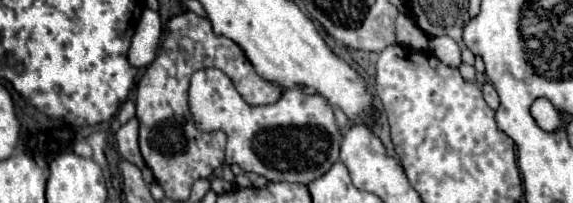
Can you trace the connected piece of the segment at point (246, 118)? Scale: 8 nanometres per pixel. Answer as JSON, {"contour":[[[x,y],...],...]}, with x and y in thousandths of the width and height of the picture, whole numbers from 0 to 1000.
{"contour":[[[354,340],[333,379],[330,478],[344,626],[393,645],[396,813],[417,813],[424,842],[459,862],[469,892],[536,911],[571,852],[592,783],[592,626],[574,498],[557,458],[539,468],[525,429],[511,429],[473,517],[435,517],[393,360]]]}

